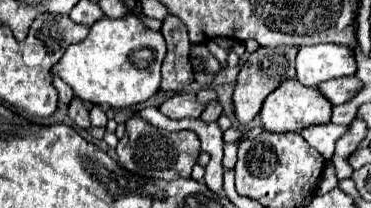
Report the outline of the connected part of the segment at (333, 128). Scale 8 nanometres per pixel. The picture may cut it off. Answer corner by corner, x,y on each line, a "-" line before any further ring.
329,122
329,124
319,124
319,126
307,126
299,132
329,162
331,156
333,156
333,150
335,150
335,142
345,130
347,130
347,126
337,126
337,124

